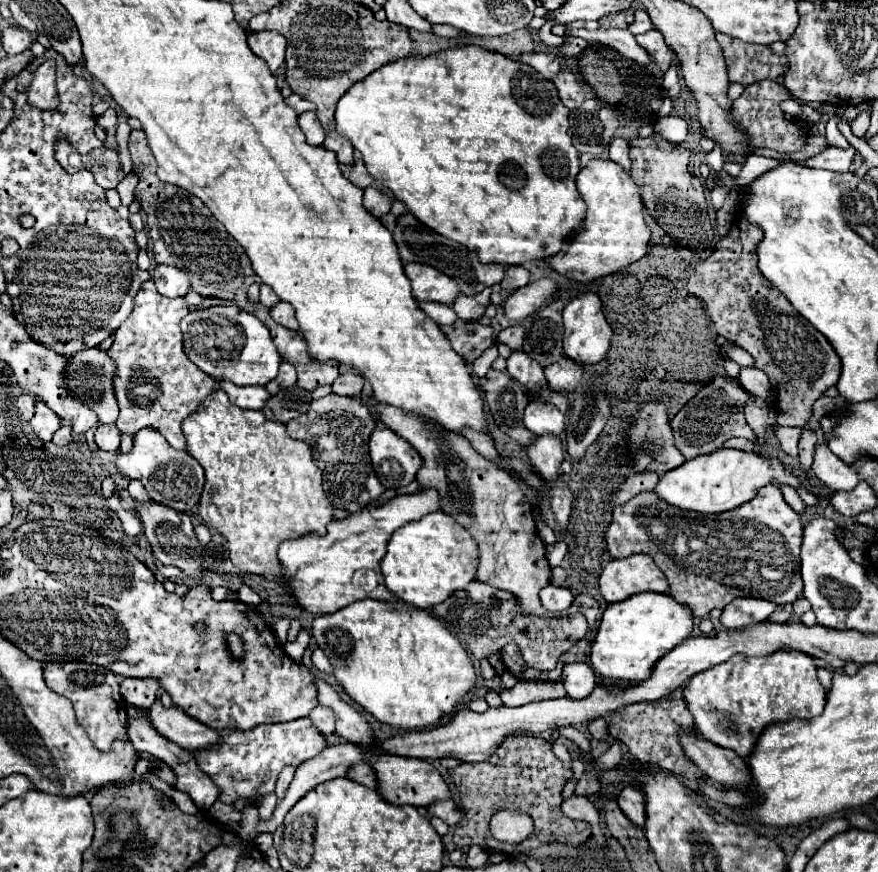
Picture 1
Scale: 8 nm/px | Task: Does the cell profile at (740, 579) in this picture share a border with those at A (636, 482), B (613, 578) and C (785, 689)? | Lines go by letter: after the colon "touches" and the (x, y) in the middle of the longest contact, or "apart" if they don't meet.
A: touches (633, 496)
B: touches (653, 561)
C: apart

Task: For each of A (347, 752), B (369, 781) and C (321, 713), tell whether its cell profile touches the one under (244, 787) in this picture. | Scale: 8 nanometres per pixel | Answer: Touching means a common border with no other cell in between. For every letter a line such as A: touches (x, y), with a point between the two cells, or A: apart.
A: touches (313, 756)
B: apart
C: touches (315, 726)

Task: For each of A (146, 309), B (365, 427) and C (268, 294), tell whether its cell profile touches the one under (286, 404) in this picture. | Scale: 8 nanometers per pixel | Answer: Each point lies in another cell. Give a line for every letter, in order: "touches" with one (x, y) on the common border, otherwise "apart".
A: touches (266, 403)
B: touches (301, 414)
C: apart

